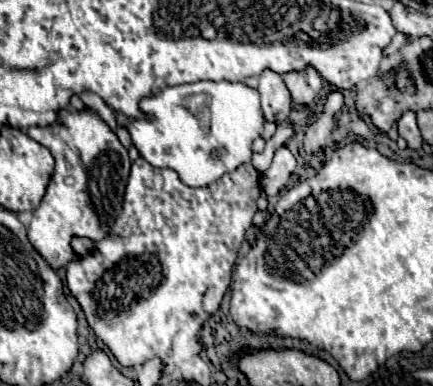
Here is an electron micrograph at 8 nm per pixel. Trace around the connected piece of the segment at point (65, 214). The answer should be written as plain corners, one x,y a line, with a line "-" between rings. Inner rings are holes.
65,109
59,113
59,123
51,129
27,129
27,135
45,145
53,153
57,163
47,193
41,205
33,211
33,221
27,227
27,235
31,245
47,261
47,265
59,271
79,257
71,249
73,237
87,237
99,243
109,235
117,215
123,211
123,197
131,161
117,135
99,119
93,109
87,109
83,113
-
51,129
55,129
65,141
59,139

